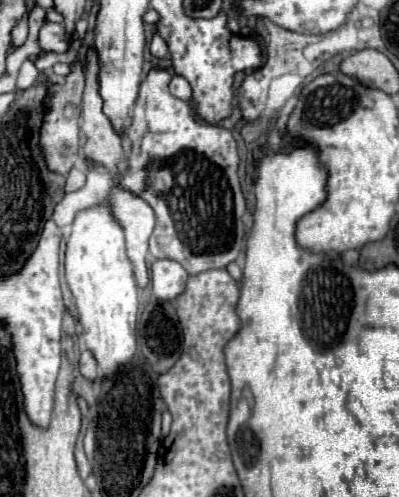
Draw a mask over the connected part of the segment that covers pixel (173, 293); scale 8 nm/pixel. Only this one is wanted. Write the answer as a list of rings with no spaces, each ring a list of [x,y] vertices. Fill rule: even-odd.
[[[159,259],[151,265],[151,285],[153,295],[161,301],[173,301],[181,291],[185,291],[189,275],[187,271],[171,259]]]

